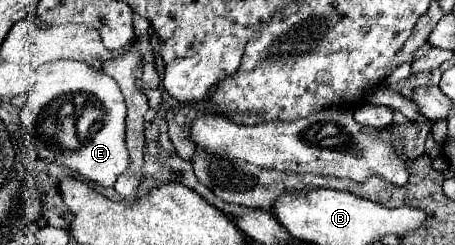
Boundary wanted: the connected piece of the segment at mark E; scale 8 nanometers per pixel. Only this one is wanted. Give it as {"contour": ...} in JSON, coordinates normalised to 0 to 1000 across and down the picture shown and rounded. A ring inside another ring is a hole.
{"contour":[[[130,241],[95,257],[81,282],[81,331],[46,453],[46,502],[90,576],[86,641],[95,657],[143,673],[213,755],[248,763],[253,731],[284,673],[275,461],[270,380],[248,314],[182,249]]]}

